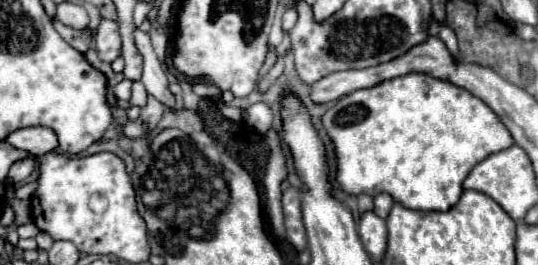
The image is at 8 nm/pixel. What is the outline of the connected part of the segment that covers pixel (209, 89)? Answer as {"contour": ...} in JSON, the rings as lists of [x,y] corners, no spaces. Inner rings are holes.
{"contour":[[[195,84],[193,90],[199,96],[209,96],[209,98],[219,98],[221,96],[221,90],[215,84]]]}

